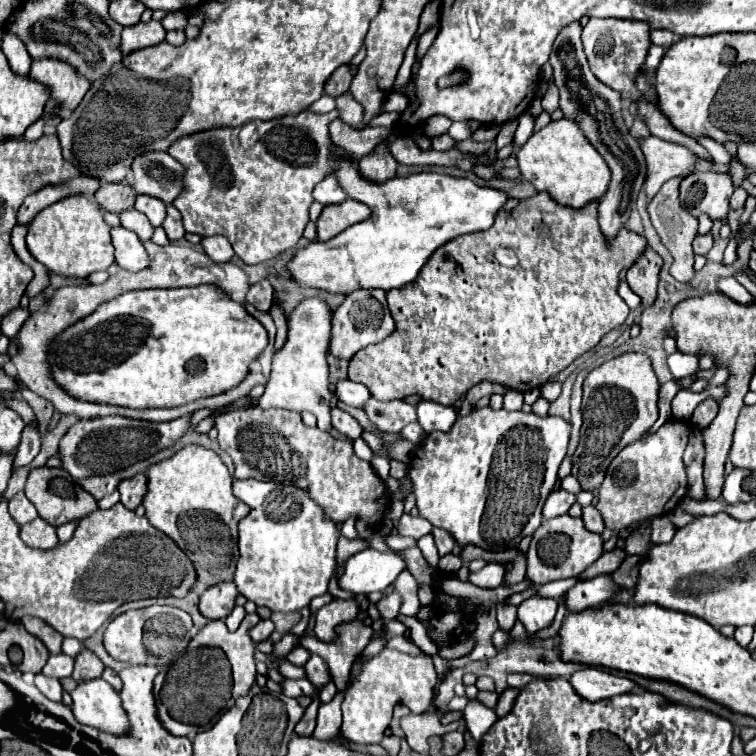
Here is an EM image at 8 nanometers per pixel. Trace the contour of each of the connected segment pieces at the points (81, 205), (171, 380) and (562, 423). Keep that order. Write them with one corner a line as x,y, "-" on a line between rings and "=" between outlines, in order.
74,194
44,208
30,224
26,234
30,254
50,272
60,276
88,278
92,272
106,270
114,262
110,226
104,222
100,206
92,196
=
170,288
134,290
104,302
96,312
66,328
52,344
50,366
54,380
74,398
128,408
172,408
198,398
216,396
238,386
250,364
268,346
266,328
248,314
246,306
224,296
220,288
=
474,408
468,416
458,418
450,432
432,432
418,446
408,474
416,488
420,516
448,530
458,544
476,544
490,550
516,546
540,526
542,506
558,480
556,472
566,456
568,440
570,424
558,416
540,418
534,412

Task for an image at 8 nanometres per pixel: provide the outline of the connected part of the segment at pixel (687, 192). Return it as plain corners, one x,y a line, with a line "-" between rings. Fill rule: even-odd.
698,172
690,174
680,184
680,200
692,216
708,214
712,220
724,218
728,212
728,202
734,192
732,178
718,172

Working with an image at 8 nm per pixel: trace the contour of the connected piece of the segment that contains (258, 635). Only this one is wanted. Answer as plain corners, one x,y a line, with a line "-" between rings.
260,620
252,630
250,630
250,636
254,642
262,642
266,638
270,638
270,634
274,632
274,622
272,620

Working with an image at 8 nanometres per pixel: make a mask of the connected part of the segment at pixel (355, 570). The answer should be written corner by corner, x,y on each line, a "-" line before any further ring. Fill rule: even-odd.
366,548
346,560
338,586
352,594
382,592
396,580
404,566
406,564
396,554

